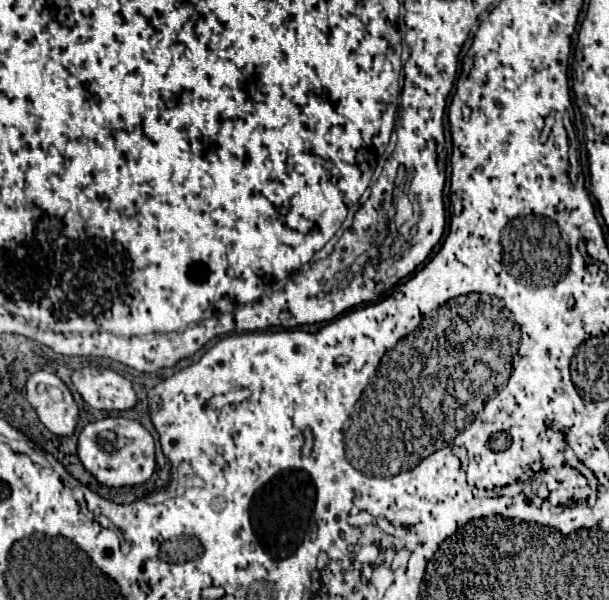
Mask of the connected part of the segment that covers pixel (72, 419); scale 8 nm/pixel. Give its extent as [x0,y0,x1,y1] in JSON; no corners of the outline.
[26,370,78,436]

